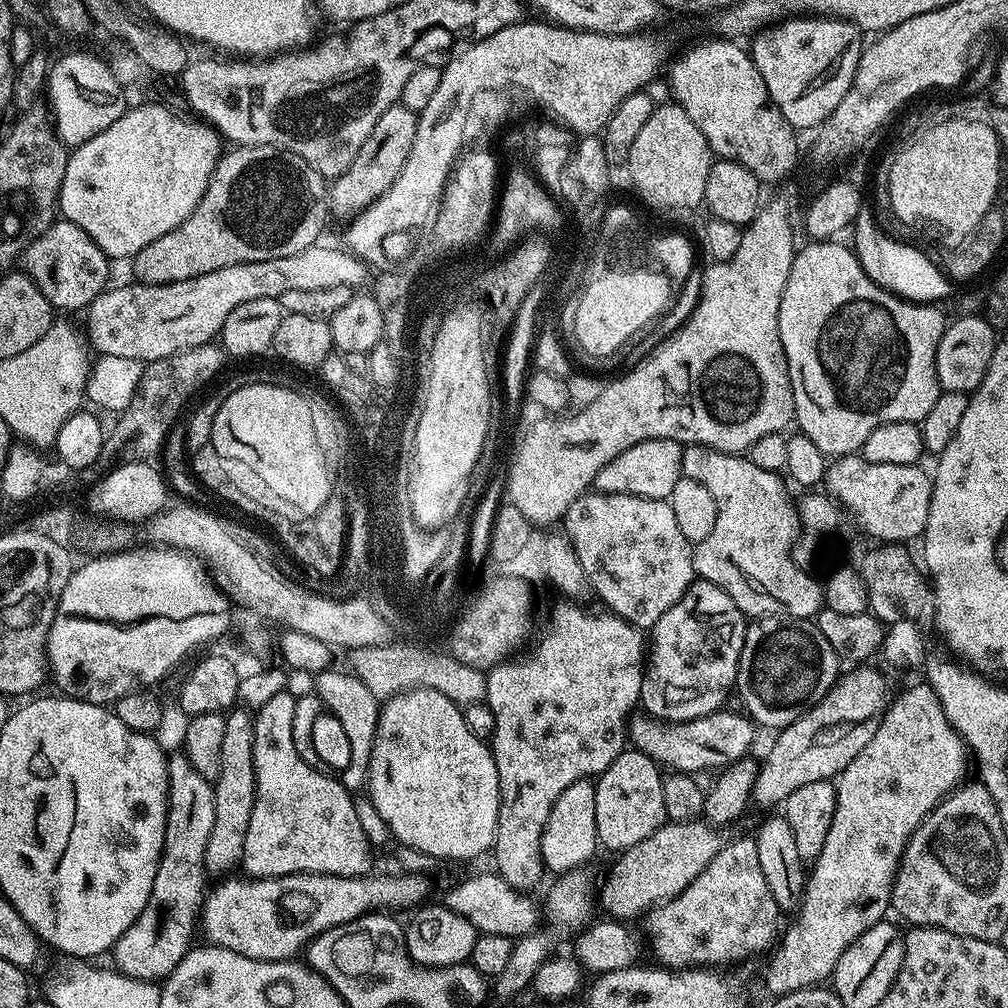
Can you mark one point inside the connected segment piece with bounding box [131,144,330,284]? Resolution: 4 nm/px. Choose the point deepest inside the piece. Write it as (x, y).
(261, 203)

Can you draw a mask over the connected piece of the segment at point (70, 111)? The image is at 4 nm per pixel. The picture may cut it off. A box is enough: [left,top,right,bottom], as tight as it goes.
[46,52,126,149]

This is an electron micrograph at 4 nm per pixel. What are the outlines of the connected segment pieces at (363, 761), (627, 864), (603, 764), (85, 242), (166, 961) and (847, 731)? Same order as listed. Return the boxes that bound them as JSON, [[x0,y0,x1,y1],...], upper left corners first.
[[315,672,381,794],[600,819,722,922],[486,602,646,890],[22,218,109,311],[114,755,214,982],[750,666,890,810]]

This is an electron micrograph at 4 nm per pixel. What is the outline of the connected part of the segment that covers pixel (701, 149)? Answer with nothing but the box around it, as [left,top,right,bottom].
[632,102,714,209]

